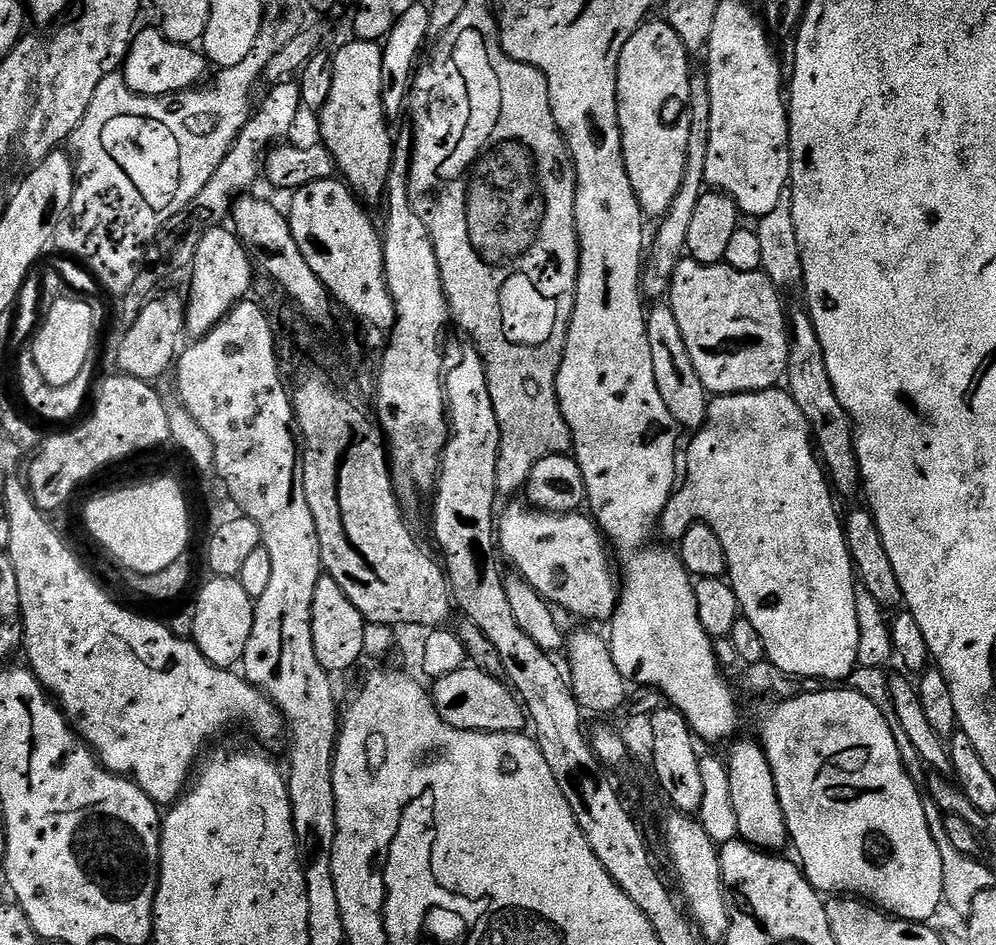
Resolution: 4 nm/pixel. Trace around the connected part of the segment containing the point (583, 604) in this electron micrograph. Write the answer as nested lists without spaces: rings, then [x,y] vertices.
[[[527,503],[512,504],[504,513],[501,511],[498,516],[498,552],[501,552],[518,571],[522,580],[533,587],[538,595],[544,597],[548,604],[555,606],[557,609],[565,608],[572,616],[581,616],[584,620],[604,620],[611,621],[612,615],[616,612],[616,601],[618,599],[618,576],[614,571],[614,564],[608,561],[610,557],[610,548],[603,536],[600,535],[600,529],[596,526],[596,521],[588,514],[537,514],[530,510]]]

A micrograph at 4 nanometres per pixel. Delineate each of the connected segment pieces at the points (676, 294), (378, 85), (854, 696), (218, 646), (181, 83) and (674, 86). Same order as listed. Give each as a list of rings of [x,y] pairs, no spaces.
[[[683,258],[677,262],[677,268],[674,270],[671,279],[670,299],[672,298],[672,303],[670,303],[670,309],[674,314],[674,318],[677,319],[678,329],[681,330],[682,334],[682,341],[686,344],[686,350],[693,360],[694,370],[697,372],[698,378],[701,379],[701,384],[708,394],[718,397],[733,396],[743,392],[761,392],[767,388],[777,387],[785,379],[788,370],[790,328],[786,323],[786,310],[784,314],[784,304],[780,301],[779,295],[781,296],[781,293],[772,284],[771,278],[760,270],[743,272],[723,262],[718,264],[700,264],[691,258]]]
[[[349,39],[349,44],[341,46],[331,57],[333,66],[333,85],[325,106],[318,113],[320,119],[320,136],[323,146],[333,158],[335,167],[344,171],[343,179],[357,197],[365,196],[376,200],[385,195],[388,187],[388,172],[392,169],[394,151],[393,133],[388,133],[390,124],[385,119],[382,94],[383,47],[375,40]]]
[[[832,686],[827,690],[818,692],[801,691],[792,699],[781,699],[773,712],[764,716],[760,724],[759,743],[764,749],[764,754],[770,764],[770,770],[774,774],[774,782],[778,790],[780,805],[788,818],[788,834],[791,843],[796,843],[796,848],[802,855],[808,856],[802,863],[802,871],[808,877],[813,888],[821,894],[847,894],[852,898],[863,898],[871,902],[875,907],[891,914],[901,920],[913,922],[931,921],[931,916],[939,910],[944,899],[944,857],[939,854],[938,847],[931,837],[930,827],[926,822],[926,810],[923,809],[924,801],[918,785],[911,780],[903,764],[902,755],[899,754],[896,732],[893,725],[888,725],[888,720],[883,716],[881,705],[871,701],[868,697],[852,691],[848,686]]]
[[[217,576],[210,580],[196,596],[191,639],[210,663],[231,669],[243,661],[246,642],[250,642],[250,630],[254,630],[256,606],[253,597],[242,590],[239,579]]]
[[[154,26],[133,35],[127,58],[122,65],[122,75],[129,93],[137,97],[162,96],[199,85],[208,67],[203,53],[189,45],[173,44]]]
[[[655,18],[641,24],[630,42],[622,46],[622,54],[618,58],[616,101],[624,165],[636,200],[648,218],[664,216],[682,186],[686,171],[687,142],[691,126],[690,80],[694,71],[693,65],[688,65],[688,59],[690,53],[682,38],[678,38],[676,31],[663,19]]]

